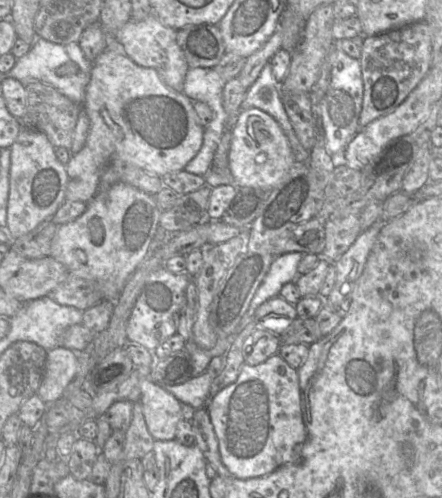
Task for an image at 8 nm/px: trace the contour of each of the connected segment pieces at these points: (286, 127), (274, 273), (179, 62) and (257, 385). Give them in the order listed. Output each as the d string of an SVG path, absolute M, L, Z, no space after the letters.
M267 63L255 82L248 88L240 111L258 108L272 116L287 136L296 162L308 163L309 151L299 142L282 102L280 83L276 81L272 66Z
M289 252L276 257L263 282L257 289L249 309L258 309L268 299L279 295L282 287L295 279L298 279L298 264L302 258L310 253Z
M153 14L140 21L130 19L114 35L123 52L137 65L157 71L163 82L175 91L183 91L183 84L189 66L177 44L176 30L163 25Z
M279 353L258 365L244 364L238 378L210 397L207 410L218 439L222 463L239 479L267 475L283 464L298 460L298 448L307 438L303 421L299 375Z

